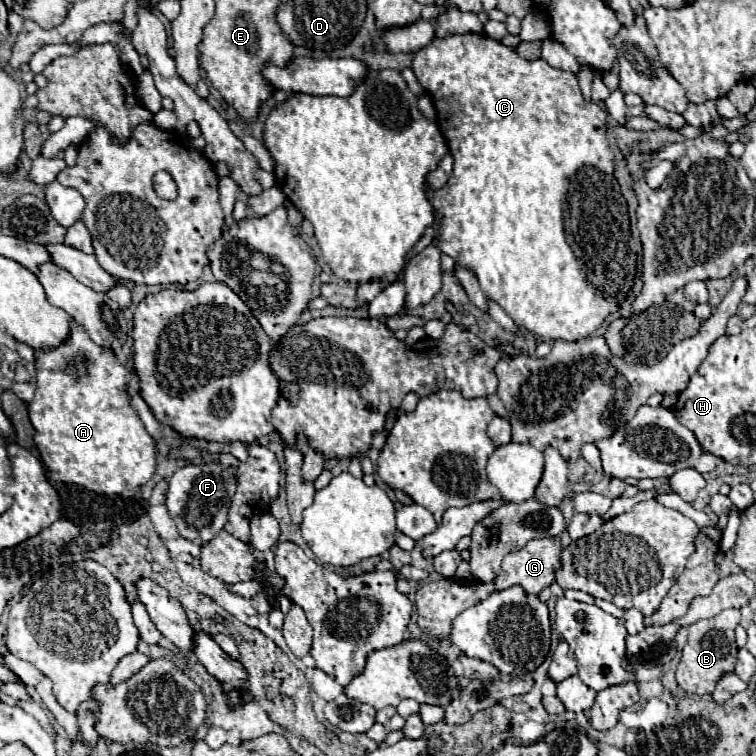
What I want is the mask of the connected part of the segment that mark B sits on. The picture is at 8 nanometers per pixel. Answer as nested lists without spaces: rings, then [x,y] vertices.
[[[729,608],[713,618],[699,620],[699,622],[687,626],[687,632],[689,632],[687,644],[681,650],[681,660],[677,666],[677,686],[683,692],[695,694],[695,696],[713,694],[717,682],[725,674],[733,672],[735,660],[737,660],[735,628],[739,624],[739,618],[741,618],[741,612],[737,608]]]

